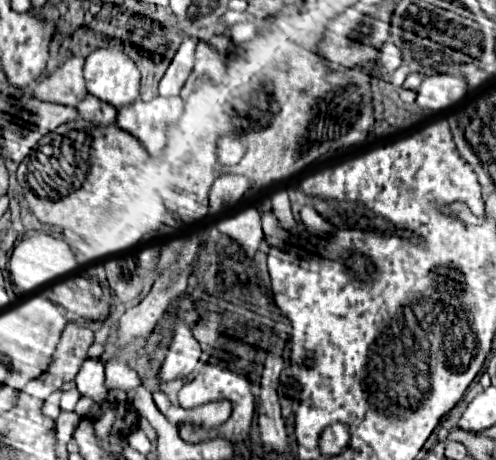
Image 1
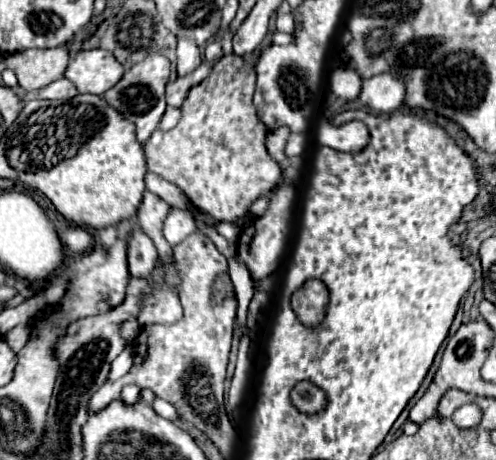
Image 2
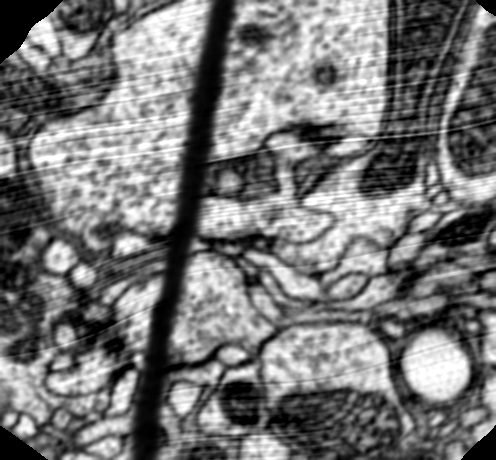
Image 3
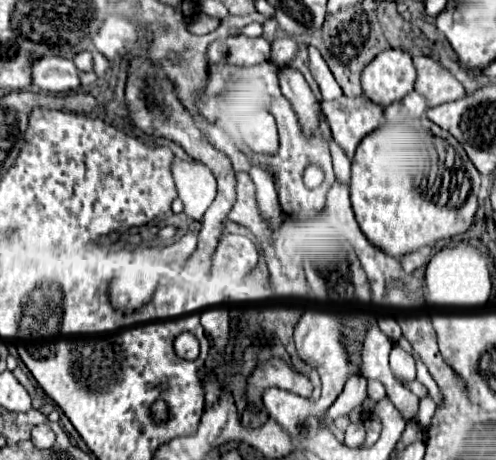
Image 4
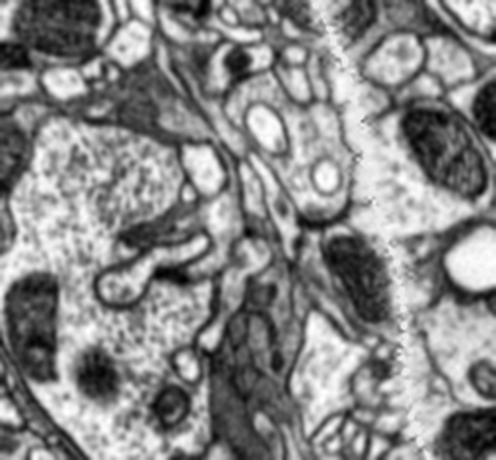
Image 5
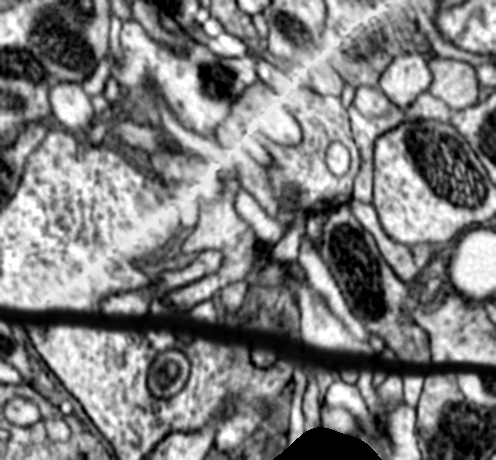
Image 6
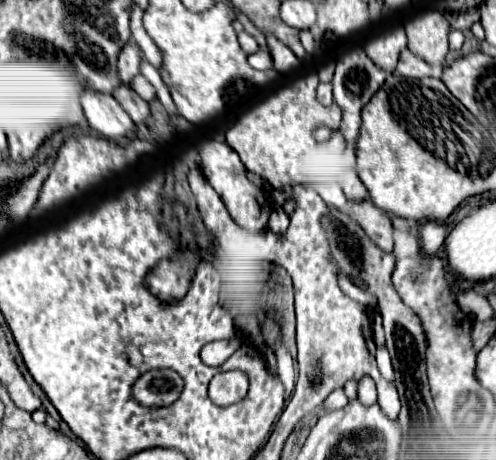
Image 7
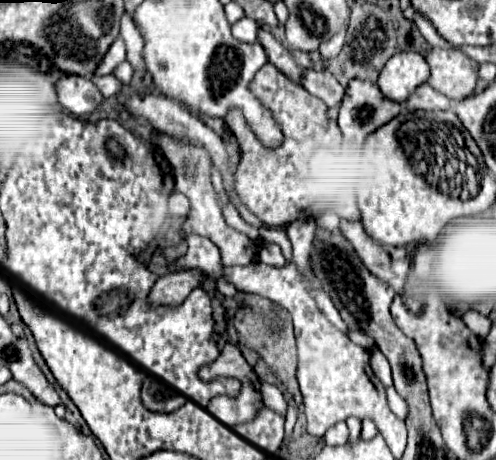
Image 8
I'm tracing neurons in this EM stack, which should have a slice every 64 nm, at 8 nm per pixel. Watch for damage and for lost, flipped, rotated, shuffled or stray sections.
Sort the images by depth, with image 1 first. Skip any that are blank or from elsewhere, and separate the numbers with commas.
1, 4, 5, 6, 8, 7, 2, 3

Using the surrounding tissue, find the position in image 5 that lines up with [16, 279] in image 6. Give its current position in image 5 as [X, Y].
[32, 249]

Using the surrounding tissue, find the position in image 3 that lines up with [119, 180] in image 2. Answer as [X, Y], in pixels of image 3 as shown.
[310, 344]

